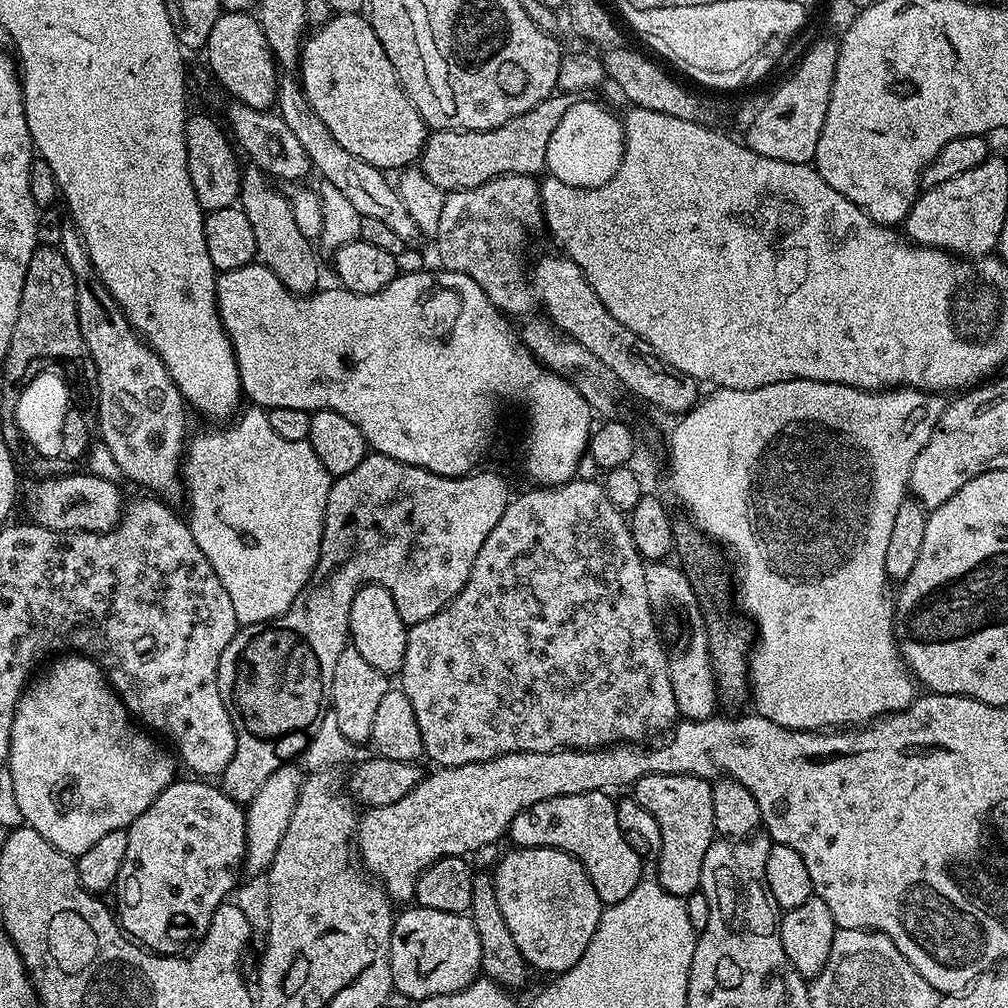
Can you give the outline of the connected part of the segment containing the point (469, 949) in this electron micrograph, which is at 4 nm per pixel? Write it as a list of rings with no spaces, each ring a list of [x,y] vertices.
[[[408,906],[404,913],[392,922],[392,945],[390,946],[390,966],[392,967],[392,987],[397,993],[409,996],[413,1002],[426,998],[454,994],[467,988],[481,975],[480,959],[482,946],[478,946],[478,930],[474,930],[471,915],[463,912],[443,912],[419,906]]]

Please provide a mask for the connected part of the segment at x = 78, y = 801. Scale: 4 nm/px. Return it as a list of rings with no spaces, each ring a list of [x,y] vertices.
[[[60,654],[48,666],[20,694],[16,715],[12,718],[12,745],[6,771],[13,779],[14,795],[24,824],[38,830],[46,842],[67,856],[75,858],[86,854],[86,850],[104,835],[119,828],[127,829],[136,821],[138,814],[147,810],[154,798],[177,779],[178,764],[173,753],[167,747],[159,748],[151,740],[153,737],[137,723],[120,701],[120,695],[112,691],[104,671],[90,657]]]

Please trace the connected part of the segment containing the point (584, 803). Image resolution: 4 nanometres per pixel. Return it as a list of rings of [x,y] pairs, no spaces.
[[[601,790],[599,792],[583,792],[582,794],[566,794],[565,796],[559,796],[558,798],[546,798],[542,802],[534,802],[534,806],[530,806],[526,810],[522,810],[512,820],[512,825],[508,828],[506,836],[507,839],[512,839],[511,842],[518,848],[557,848],[563,852],[569,852],[574,859],[581,864],[586,870],[586,874],[590,878],[590,882],[594,882],[594,890],[598,890],[598,898],[601,904],[607,906],[614,902],[622,902],[622,898],[626,898],[630,895],[630,890],[634,890],[634,886],[638,886],[642,879],[642,873],[640,873],[640,867],[642,867],[642,861],[638,854],[634,854],[634,850],[630,846],[630,842],[626,842],[626,838],[622,834],[622,830],[618,830],[618,814],[616,813],[616,800],[613,799],[607,791]]]

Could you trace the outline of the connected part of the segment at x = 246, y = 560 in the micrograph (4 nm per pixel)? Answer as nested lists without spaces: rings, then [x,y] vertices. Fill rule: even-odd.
[[[248,406],[239,413],[227,426],[220,426],[217,432],[200,432],[189,439],[186,444],[186,455],[182,461],[182,484],[188,488],[188,529],[194,534],[194,542],[198,542],[198,550],[206,554],[206,562],[214,566],[214,574],[218,574],[218,582],[226,586],[226,594],[230,594],[230,603],[234,605],[237,625],[264,624],[282,615],[298,598],[298,594],[306,586],[312,576],[320,557],[320,543],[324,533],[324,515],[326,514],[326,498],[330,494],[330,486],[334,477],[322,466],[318,454],[309,446],[307,439],[291,440],[283,436],[274,425],[268,421],[269,413],[259,406]]]

